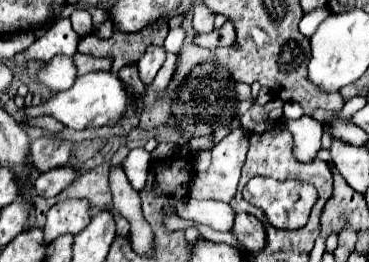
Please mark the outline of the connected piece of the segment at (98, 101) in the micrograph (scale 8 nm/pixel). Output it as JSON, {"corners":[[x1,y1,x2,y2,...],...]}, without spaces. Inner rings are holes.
{"corners":[[93,71,93,73,77,77,77,81,73,83,71,89,55,93,47,101,43,101,41,105,27,109,27,115,29,117,51,115,59,123,63,123,65,127,81,131,81,129,87,129,87,127,101,127,111,119,119,121,125,115,125,111,131,109,131,105,133,105,133,101,127,95,125,85,121,85,121,79,117,75,113,75,109,71]]}

